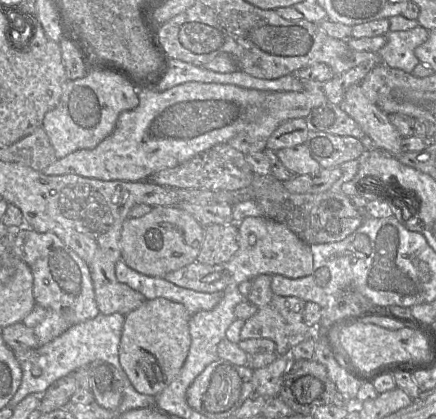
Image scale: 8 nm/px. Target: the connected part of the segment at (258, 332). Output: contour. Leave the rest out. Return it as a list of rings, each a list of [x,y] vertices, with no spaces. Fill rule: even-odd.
[[[262,274],[251,281],[250,292],[247,301],[257,307],[257,312],[245,320],[240,331],[241,340],[266,338],[275,342],[277,357],[290,357],[291,349],[297,344],[315,336],[316,327],[308,325],[304,321],[304,308],[306,301],[294,296],[280,296],[271,290],[271,278],[269,274]]]

